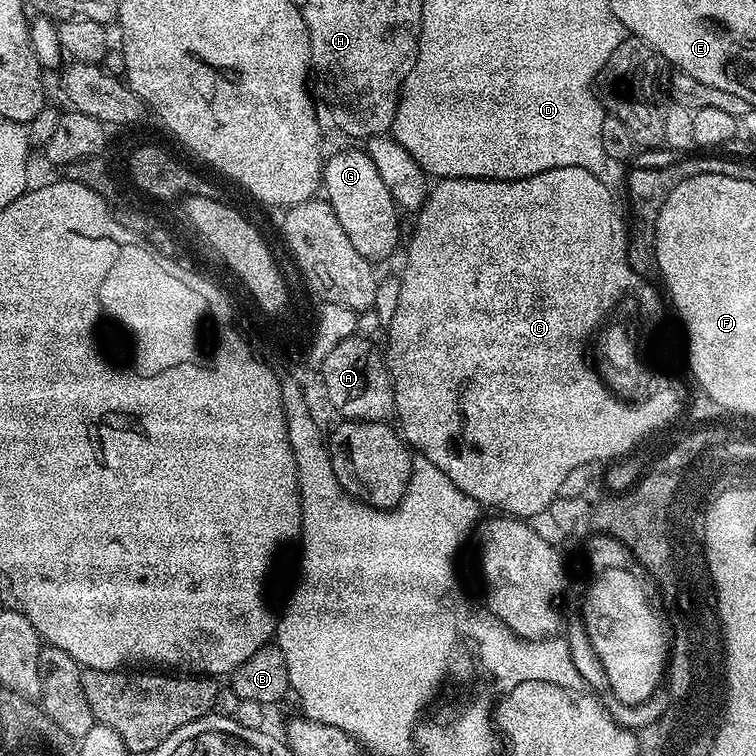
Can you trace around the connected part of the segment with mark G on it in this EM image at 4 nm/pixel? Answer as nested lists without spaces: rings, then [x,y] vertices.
[[[348,146],[331,153],[322,164],[322,192],[358,254],[365,256],[368,261],[377,262],[397,251],[396,243],[400,240],[400,220],[396,217],[398,209],[390,190],[386,190],[382,178],[378,178],[378,170],[374,170],[374,162],[370,162],[367,151],[360,149],[359,152],[358,149]]]

